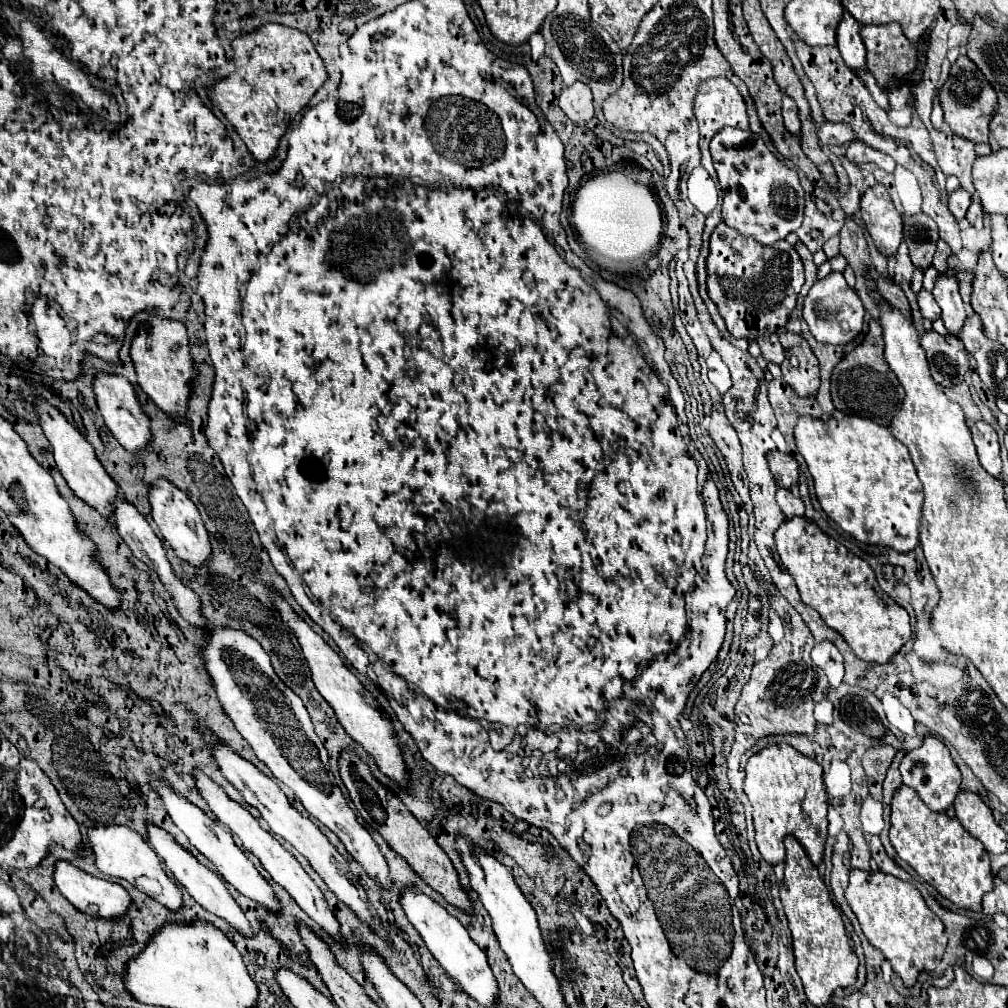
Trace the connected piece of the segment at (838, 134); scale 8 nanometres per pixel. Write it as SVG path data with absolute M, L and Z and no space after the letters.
M824 121L818 127L818 143L820 147L834 147L834 145L844 145L854 141L854 131L846 123L828 123Z

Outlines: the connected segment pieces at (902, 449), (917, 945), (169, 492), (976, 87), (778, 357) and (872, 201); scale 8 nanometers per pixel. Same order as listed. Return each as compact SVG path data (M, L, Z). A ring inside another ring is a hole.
M804 415L794 427L800 455L814 479L822 511L848 535L868 545L886 545L908 553L918 545L922 519L922 483L904 443L886 427L862 417L816 419Z
M850 871L846 901L856 913L866 939L884 953L906 987L912 987L922 971L934 971L946 947L942 921L928 909L918 889L882 871Z
M158 481L154 489L150 489L150 503L152 503L152 519L158 525L166 543L174 549L174 553L194 567L204 567L212 557L210 535L200 519L196 505L182 493L178 487L170 485L170 481Z
M960 55L958 61L950 67L950 75L940 89L940 101L944 109L944 121L956 135L962 135L974 143L988 141L988 123L996 113L996 93L992 85L982 77L980 69L966 57Z
M778 335L758 337L756 343L758 343L758 347L760 347L760 351L762 351L762 357L764 357L766 361L780 365L780 363L786 359L786 357L784 357L784 349L782 349L782 345L780 345L780 341L778 341Z
M884 185L868 187L860 201L860 213L878 251L884 257L894 255L902 241L902 215L892 205L888 189Z

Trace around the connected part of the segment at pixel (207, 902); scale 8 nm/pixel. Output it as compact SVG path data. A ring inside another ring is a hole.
M148 825L148 837L150 837L150 845L152 845L152 849L156 851L156 855L158 855L158 857L164 861L164 865L172 871L174 879L188 889L188 893L194 897L196 903L200 903L206 911L210 911L210 913L218 915L220 919L224 919L226 923L230 923L230 927L236 929L240 935L244 935L244 937L252 937L252 935L254 935L252 929L250 929L248 919L246 919L244 913L242 913L242 909L240 909L238 903L232 899L232 895L228 893L224 881L222 881L214 871L210 871L208 867L204 867L202 863L198 863L198 859L196 859L192 853L188 853L186 849L182 849L180 845L176 845L176 841L174 841L168 833L162 833L162 829L158 829L158 827L154 827L154 825Z

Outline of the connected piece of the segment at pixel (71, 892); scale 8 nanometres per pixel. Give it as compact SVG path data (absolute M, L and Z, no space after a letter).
M58 861L56 871L54 871L54 881L60 889L60 893L82 913L90 915L90 917L102 917L102 919L118 919L124 917L132 905L132 897L128 895L128 891L124 887L120 887L118 883L110 883L104 879L96 879L84 871L80 871L78 867L66 863L66 861Z

